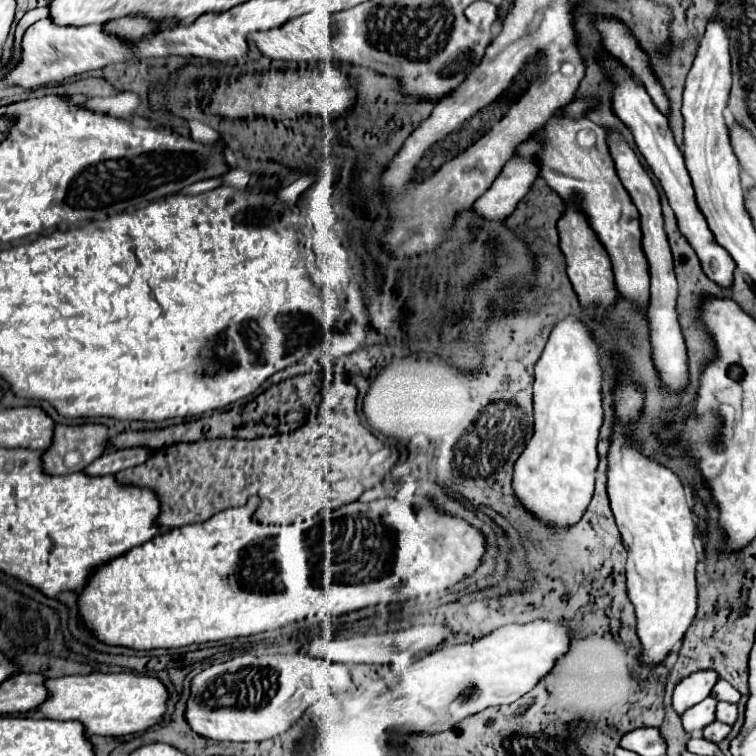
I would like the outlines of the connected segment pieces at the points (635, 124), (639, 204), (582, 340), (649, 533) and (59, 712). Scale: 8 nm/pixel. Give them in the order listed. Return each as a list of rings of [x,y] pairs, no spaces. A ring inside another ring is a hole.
[[[602,55],[602,67],[606,69],[606,73],[614,75],[616,81],[618,81],[618,87],[614,91],[614,113],[630,127],[632,135],[634,135],[634,141],[640,149],[640,153],[644,155],[644,159],[648,161],[652,173],[660,179],[660,185],[662,189],[666,191],[668,195],[668,201],[670,201],[670,207],[674,209],[676,217],[678,217],[678,225],[680,225],[680,231],[688,237],[690,245],[694,247],[694,251],[698,253],[700,261],[702,261],[702,269],[704,273],[716,281],[718,285],[722,287],[730,287],[732,285],[732,273],[736,269],[732,257],[720,247],[716,245],[714,241],[714,235],[710,233],[708,225],[706,225],[706,219],[702,217],[698,205],[696,205],[696,199],[694,199],[694,189],[692,189],[692,181],[688,177],[688,171],[686,171],[686,165],[684,165],[684,157],[680,153],[680,149],[676,147],[674,143],[674,137],[672,137],[672,131],[668,127],[668,121],[666,117],[656,109],[656,105],[652,103],[650,95],[646,93],[644,87],[640,87],[640,83],[636,83],[626,69],[620,67],[620,63],[610,57],[610,55]]]
[[[614,129],[606,131],[606,139],[608,139],[606,143],[608,143],[610,155],[614,159],[616,173],[618,173],[624,189],[628,191],[632,203],[636,205],[636,209],[640,213],[642,249],[648,257],[648,271],[650,271],[650,311],[648,311],[648,315],[650,315],[650,331],[652,331],[652,337],[650,337],[652,339],[652,359],[654,359],[654,365],[660,373],[662,387],[666,387],[668,391],[674,391],[674,389],[680,389],[688,383],[688,363],[686,363],[684,337],[680,333],[680,325],[676,319],[678,285],[676,285],[676,277],[674,277],[674,261],[672,261],[668,237],[664,231],[660,195],[658,195],[650,175],[646,173],[646,169],[640,165],[634,149],[626,143],[626,139]]]
[[[568,315],[556,323],[546,343],[542,357],[536,363],[536,381],[534,381],[534,435],[518,461],[514,463],[512,487],[514,495],[522,507],[536,517],[538,521],[550,527],[572,527],[576,525],[594,493],[594,469],[596,469],[596,439],[604,421],[602,409],[602,371],[598,341],[588,325],[578,317]]]
[[[616,427],[608,455],[608,497],[628,551],[628,597],[636,609],[636,633],[642,645],[640,665],[656,667],[684,641],[696,617],[694,515],[682,481],[630,445],[624,427]]]
[[[92,673],[58,677],[46,681],[46,701],[36,707],[46,719],[74,719],[86,727],[86,735],[102,737],[122,737],[130,733],[140,733],[156,725],[164,715],[166,689],[150,675],[138,673]]]

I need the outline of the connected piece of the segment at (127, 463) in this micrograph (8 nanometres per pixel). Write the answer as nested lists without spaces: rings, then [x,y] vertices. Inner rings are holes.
[[[130,447],[130,449],[110,449],[102,453],[96,461],[92,461],[82,473],[90,473],[92,477],[100,475],[116,475],[118,471],[124,471],[128,467],[136,467],[148,459],[150,451],[144,447]]]

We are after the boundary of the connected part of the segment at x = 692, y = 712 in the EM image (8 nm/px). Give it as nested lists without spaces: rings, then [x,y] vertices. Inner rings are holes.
[[[706,697],[704,701],[700,701],[698,705],[686,709],[686,713],[682,713],[682,725],[688,733],[692,735],[700,735],[702,729],[714,721],[714,709],[716,709],[716,699],[714,697]]]

